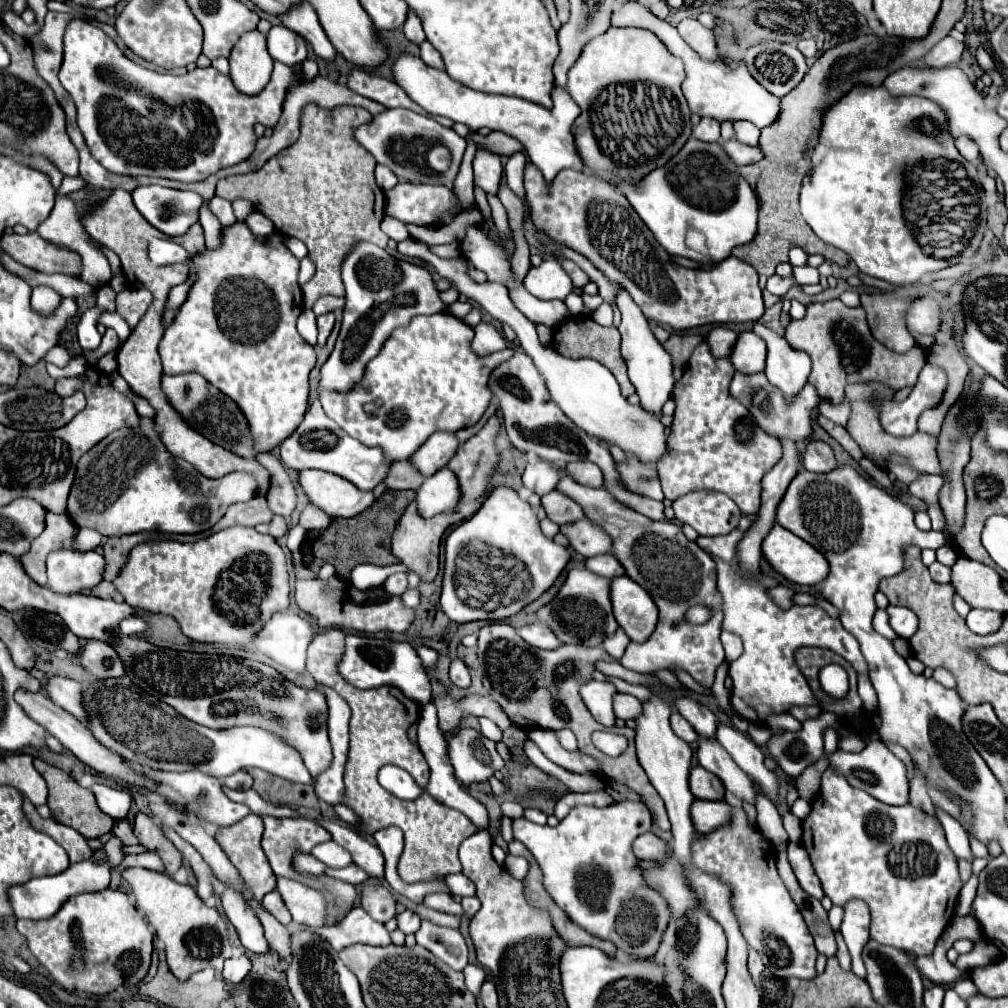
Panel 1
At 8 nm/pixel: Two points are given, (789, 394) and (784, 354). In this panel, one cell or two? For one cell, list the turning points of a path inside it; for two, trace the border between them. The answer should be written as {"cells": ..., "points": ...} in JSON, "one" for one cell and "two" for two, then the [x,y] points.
{"cells":"one","points":[[796,374]]}

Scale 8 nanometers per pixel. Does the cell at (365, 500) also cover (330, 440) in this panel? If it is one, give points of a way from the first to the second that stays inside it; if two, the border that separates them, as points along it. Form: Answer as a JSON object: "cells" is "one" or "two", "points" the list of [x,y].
{"cells":"two","points":[[299,472],[312,469],[327,471],[342,479],[346,479],[346,481],[351,483],[351,486],[357,487],[360,491],[372,492]]}

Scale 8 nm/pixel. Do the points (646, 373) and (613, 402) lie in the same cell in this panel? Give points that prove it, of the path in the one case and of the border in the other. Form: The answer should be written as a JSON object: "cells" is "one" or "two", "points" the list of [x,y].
{"cells":"two","points":[[639,404],[639,406],[642,409],[644,409],[644,411],[648,411],[648,413],[652,413],[652,415],[660,416]]}

